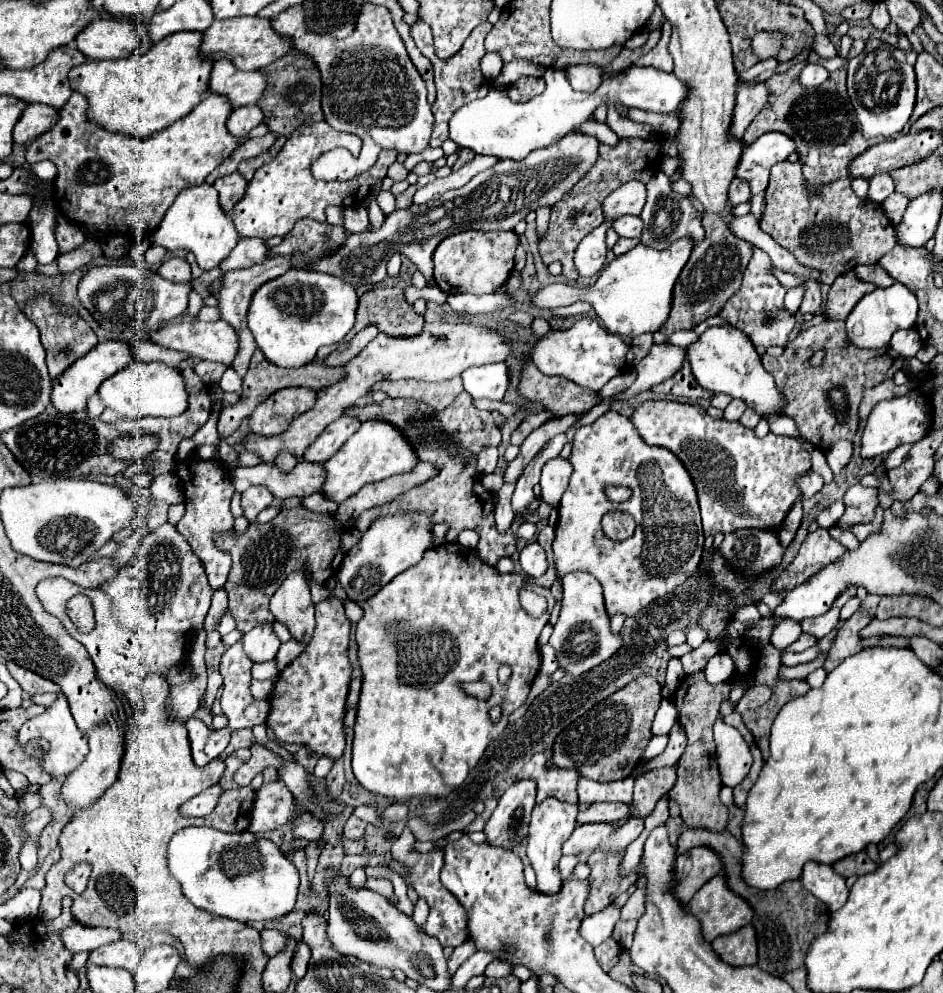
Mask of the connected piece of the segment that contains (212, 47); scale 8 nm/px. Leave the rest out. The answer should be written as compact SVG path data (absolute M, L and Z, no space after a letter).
M240 15L236 19L214 21L204 31L202 51L212 57L226 57L226 59L234 61L234 65L238 69L252 71L252 69L262 69L262 67L274 63L276 59L280 59L280 55L286 55L288 51L292 51L292 39L276 33L272 27L272 21L268 17Z

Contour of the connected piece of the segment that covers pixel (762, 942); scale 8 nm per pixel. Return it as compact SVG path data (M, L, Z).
M686 829L678 837L678 853L688 851L696 845L710 845L716 853L720 853L724 861L724 869L728 875L728 885L734 893L744 897L752 909L754 909L754 919L752 925L756 927L758 935L758 967L768 971L774 977L782 977L788 971L794 971L798 967L804 967L806 953L812 945L812 941L828 931L828 921L830 921L830 909L818 901L814 895L810 895L802 883L796 881L784 881L776 889L756 889L746 885L742 879L742 857L744 857L744 845L730 835L728 831L722 833L712 833L706 829Z

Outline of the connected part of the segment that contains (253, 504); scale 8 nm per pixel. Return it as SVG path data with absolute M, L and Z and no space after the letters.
M248 487L244 493L242 493L242 509L244 509L244 517L248 521L256 521L256 515L270 507L270 503L274 501L274 495L266 489L266 487Z

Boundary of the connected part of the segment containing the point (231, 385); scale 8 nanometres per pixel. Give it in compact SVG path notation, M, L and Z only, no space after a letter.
M228 367L220 379L220 387L224 391L236 391L240 395L242 393L242 379L236 375L236 371L232 367Z

